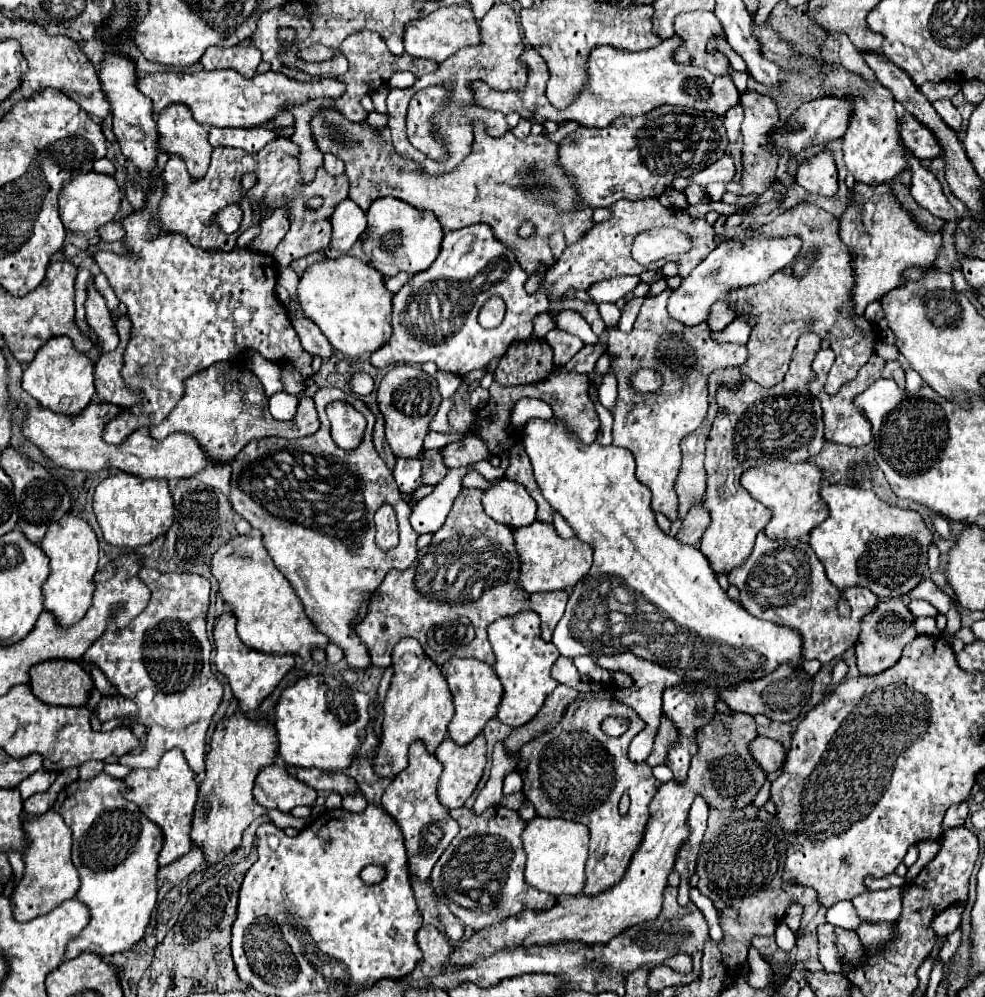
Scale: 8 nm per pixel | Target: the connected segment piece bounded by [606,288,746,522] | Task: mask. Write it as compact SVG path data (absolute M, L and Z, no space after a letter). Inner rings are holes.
M672 288L660 292L658 296L646 296L630 334L620 332L618 326L608 326L606 334L608 334L608 352L616 356L614 368L616 368L616 378L618 378L618 402L616 402L616 408L612 410L612 416L614 416L614 428L612 428L614 442L612 444L628 448L632 452L636 458L636 478L644 486L648 486L652 492L652 510L662 512L668 520L674 522L678 518L678 498L674 492L674 480L680 472L680 462L682 462L680 440L688 436L690 432L694 432L706 418L706 412L710 406L708 376L718 368L742 366L746 358L746 346L732 344L732 342L716 342L712 338L712 330L708 322L700 326L682 326L682 322L676 322L674 318L670 318L666 310L668 294L672 294ZM642 368L652 368L662 374L662 386L656 392L636 394L636 390L632 390L630 376Z

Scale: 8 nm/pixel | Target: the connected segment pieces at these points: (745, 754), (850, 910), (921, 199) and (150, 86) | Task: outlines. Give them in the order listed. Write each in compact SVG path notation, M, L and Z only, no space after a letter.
M716 712L716 718L708 726L700 728L696 734L696 742L700 742L700 750L696 758L692 758L688 778L684 782L668 780L660 786L658 794L650 802L650 820L644 830L644 838L638 850L632 856L632 862L624 874L624 878L614 884L608 892L600 892L594 898L586 894L576 896L558 896L556 904L544 912L524 910L522 914L508 916L504 922L474 932L470 938L460 940L452 950L450 964L470 966L472 962L492 956L506 948L516 946L546 946L562 940L580 940L584 944L610 942L628 926L654 920L664 902L664 890L668 888L668 874L674 870L676 854L680 852L680 844L684 844L690 836L688 830L688 810L696 796L702 796L710 808L730 810L736 806L748 806L754 802L758 790L768 780L768 774L762 766L752 758L750 742L758 736L756 722L752 716L742 712Z
M838 902L834 904L828 914L826 914L826 920L834 926L842 926L842 928L848 928L848 930L856 930L864 920L858 918L856 914L856 908L852 906L852 902Z
M904 148L906 170L912 174L912 198L924 206L932 216L942 220L952 220L956 216L954 208L948 204L940 182L936 176L922 166L922 160L916 158L908 148Z
M202 70L194 74L186 72L156 72L140 76L138 88L154 102L154 112L160 112L172 102L184 102L190 106L194 120L200 124L220 126L220 128L254 128L268 124L278 114L286 112L288 106L304 104L316 98L340 98L344 94L344 84L336 78L322 78L312 82L298 82L280 72L256 74L254 78L240 78L234 70Z

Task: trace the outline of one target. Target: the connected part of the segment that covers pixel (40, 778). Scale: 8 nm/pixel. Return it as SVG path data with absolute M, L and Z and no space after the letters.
M40 768L36 774L32 774L28 780L24 780L24 782L18 786L18 790L20 790L22 798L26 800L26 798L30 798L30 796L36 794L36 792L46 792L46 790L52 786L54 780L56 780L56 774L54 774L54 772L48 772L48 770L44 770L44 768Z

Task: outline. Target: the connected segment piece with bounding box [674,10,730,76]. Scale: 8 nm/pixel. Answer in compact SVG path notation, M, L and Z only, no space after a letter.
M696 10L696 12L684 12L676 16L674 32L684 40L684 44L676 50L676 60L682 64L696 64L708 68L712 74L728 74L728 58L724 54L706 54L704 44L714 34L714 28L718 28L720 20L714 16L714 12Z

